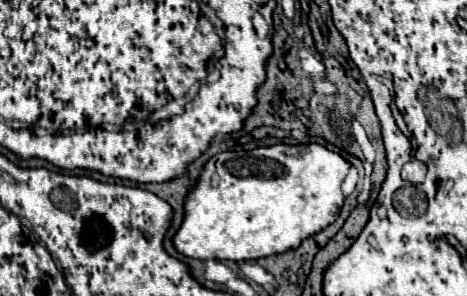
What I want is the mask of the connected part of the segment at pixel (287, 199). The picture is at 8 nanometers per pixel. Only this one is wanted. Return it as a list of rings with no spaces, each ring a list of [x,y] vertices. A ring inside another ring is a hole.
[[[317,142],[309,144],[273,144],[253,150],[219,152],[203,166],[195,186],[185,196],[183,222],[175,232],[171,244],[175,250],[189,258],[215,258],[215,260],[257,260],[281,254],[299,246],[301,240],[313,236],[335,222],[343,206],[341,182],[345,180],[351,164],[337,152],[327,150]]]

